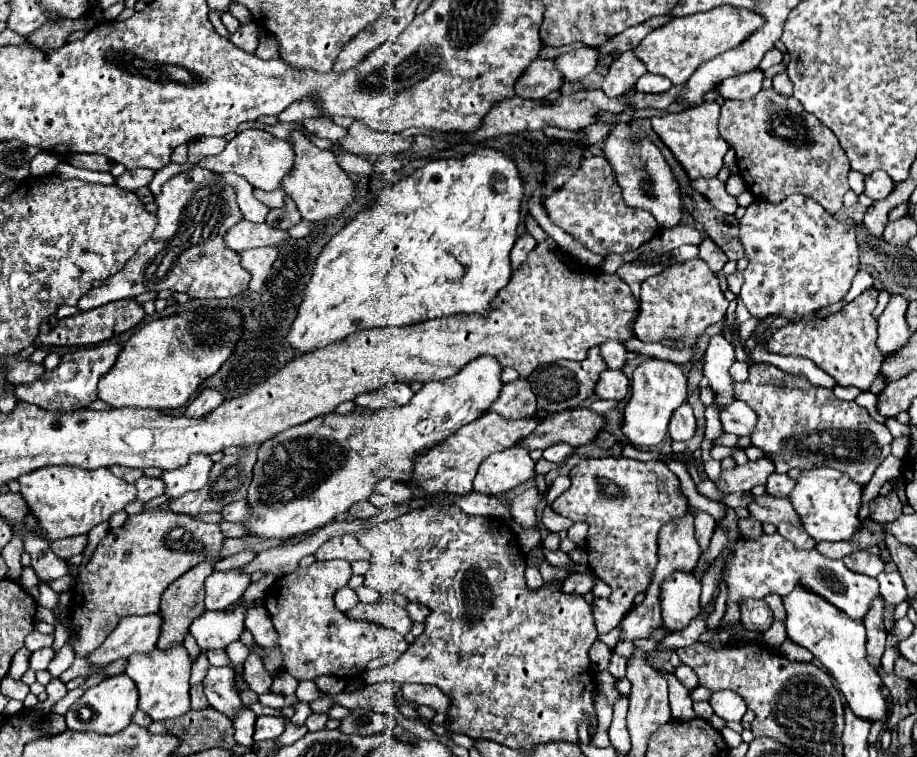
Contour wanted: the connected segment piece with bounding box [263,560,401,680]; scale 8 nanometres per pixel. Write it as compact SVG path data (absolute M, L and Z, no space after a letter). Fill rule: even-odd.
M345 560L315 562L307 568L297 568L289 576L279 578L267 590L263 604L271 614L275 632L279 634L277 646L283 654L281 668L285 672L289 672L293 678L297 678L297 680L315 680L317 676L339 676L339 678L343 678L353 670L357 670L357 674L361 674L369 660L379 658L383 654L391 654L391 652L397 650L397 642L401 640L401 636L395 630L389 630L381 624L371 624L371 622L347 618L341 610L337 610L337 606L333 602L333 596L339 588L348 584L351 574L353 574L351 566Z

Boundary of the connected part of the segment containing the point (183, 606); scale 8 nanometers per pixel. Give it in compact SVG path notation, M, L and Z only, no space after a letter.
M203 562L203 564L197 564L195 568L191 568L189 572L185 572L179 580L175 580L165 592L163 592L163 598L161 598L161 618L163 618L163 626L161 626L161 636L159 636L159 642L157 642L157 648L165 650L165 648L173 648L173 644L183 644L185 636L189 634L189 626L191 622L201 616L205 612L203 608L203 582L205 578L213 572L213 562Z

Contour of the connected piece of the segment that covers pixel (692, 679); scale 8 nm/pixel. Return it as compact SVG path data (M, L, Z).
M681 664L677 670L675 670L675 676L679 678L679 682L691 692L693 688L697 688L699 686L699 682L697 682L697 674L693 672L693 668L689 668L689 666L685 666L685 664Z

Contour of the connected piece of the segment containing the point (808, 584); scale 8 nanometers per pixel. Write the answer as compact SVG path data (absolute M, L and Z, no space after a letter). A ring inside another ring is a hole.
M777 532L763 534L755 540L737 538L735 542L731 542L729 552L733 552L733 560L727 564L723 578L723 582L727 584L727 610L719 622L719 628L733 628L739 622L739 606L743 600L763 600L767 594L787 596L795 586L817 592L817 596L829 600L829 604L845 612L849 618L863 618L869 610L871 600L879 596L879 584L875 578L857 574L849 570L843 560L831 560L817 550L797 550L787 538Z

